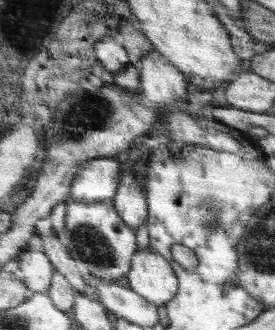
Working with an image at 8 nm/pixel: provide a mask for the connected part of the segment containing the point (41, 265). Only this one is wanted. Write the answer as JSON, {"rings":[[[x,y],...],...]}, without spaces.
{"rings":[[[25,248],[18,255],[20,277],[24,286],[32,292],[47,293],[56,271],[47,255],[41,250]]]}

